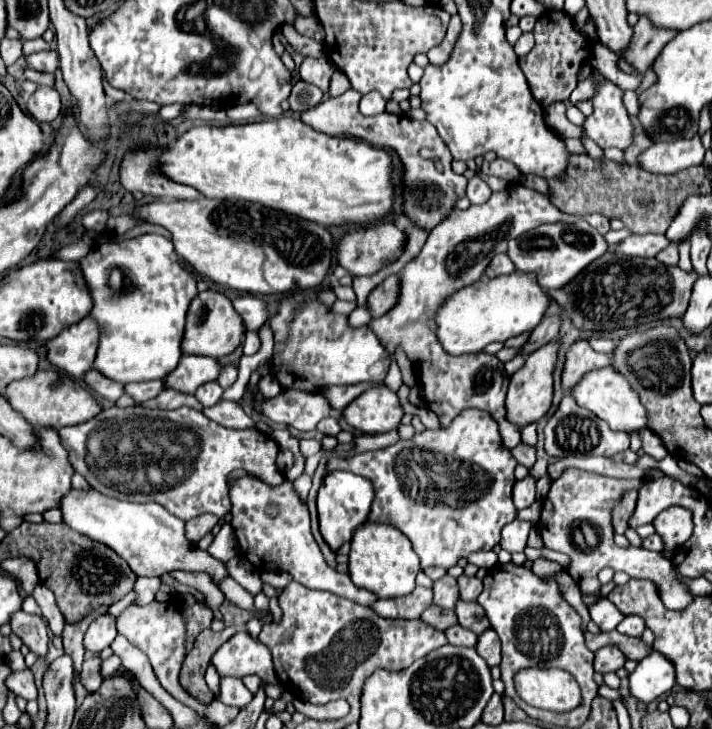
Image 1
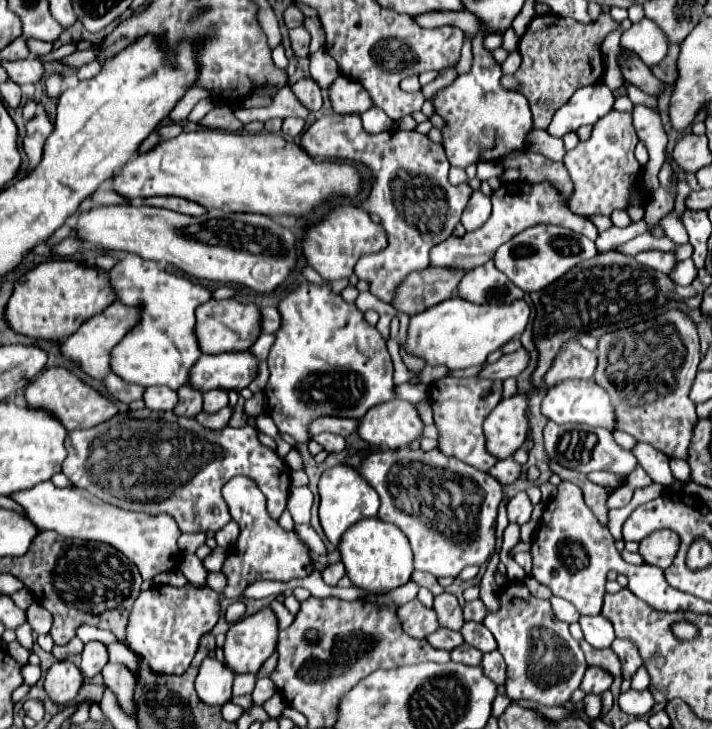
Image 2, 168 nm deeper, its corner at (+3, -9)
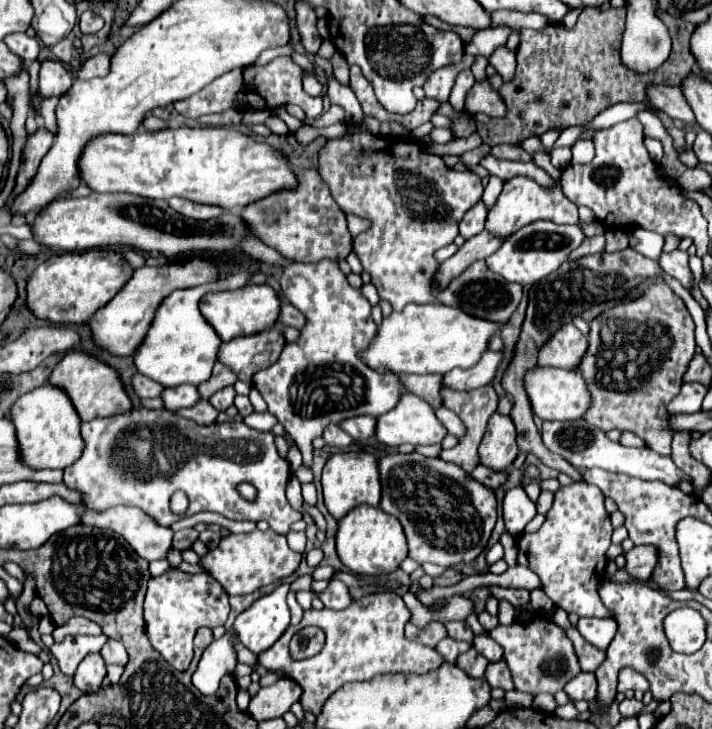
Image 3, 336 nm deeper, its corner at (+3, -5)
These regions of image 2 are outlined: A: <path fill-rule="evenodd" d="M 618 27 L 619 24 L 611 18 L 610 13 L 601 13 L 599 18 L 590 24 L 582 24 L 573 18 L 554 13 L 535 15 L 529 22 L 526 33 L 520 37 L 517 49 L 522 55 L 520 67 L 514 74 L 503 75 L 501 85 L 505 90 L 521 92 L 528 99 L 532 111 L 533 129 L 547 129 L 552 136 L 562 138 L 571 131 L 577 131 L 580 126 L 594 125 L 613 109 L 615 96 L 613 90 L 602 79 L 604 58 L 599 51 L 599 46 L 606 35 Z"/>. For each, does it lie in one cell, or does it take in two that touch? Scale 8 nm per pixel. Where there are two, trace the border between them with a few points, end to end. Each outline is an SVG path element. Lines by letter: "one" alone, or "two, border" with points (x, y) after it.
A: two, border (601, 79), (580, 87), (553, 114), (547, 129)

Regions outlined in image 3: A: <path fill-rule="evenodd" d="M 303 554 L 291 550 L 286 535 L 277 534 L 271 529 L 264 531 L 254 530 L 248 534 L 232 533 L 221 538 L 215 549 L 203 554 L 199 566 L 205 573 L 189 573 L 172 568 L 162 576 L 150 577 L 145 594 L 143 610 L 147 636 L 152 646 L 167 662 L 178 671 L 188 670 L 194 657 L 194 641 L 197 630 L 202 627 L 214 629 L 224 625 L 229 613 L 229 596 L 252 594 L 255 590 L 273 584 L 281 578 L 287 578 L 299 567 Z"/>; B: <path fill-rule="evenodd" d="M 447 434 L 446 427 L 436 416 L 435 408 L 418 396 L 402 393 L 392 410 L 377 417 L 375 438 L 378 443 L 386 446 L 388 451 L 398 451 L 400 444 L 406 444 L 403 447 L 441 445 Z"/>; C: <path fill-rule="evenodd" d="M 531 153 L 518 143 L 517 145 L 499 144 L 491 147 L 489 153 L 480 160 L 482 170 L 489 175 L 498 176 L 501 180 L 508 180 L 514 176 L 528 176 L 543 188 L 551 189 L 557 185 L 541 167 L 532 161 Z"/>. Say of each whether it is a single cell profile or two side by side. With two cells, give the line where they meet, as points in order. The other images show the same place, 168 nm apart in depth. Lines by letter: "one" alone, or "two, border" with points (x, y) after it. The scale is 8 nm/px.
A: two, border (204, 573), (209, 574), (221, 586), (228, 597)
B: one
C: two, border (488, 153), (518, 162), (531, 161)

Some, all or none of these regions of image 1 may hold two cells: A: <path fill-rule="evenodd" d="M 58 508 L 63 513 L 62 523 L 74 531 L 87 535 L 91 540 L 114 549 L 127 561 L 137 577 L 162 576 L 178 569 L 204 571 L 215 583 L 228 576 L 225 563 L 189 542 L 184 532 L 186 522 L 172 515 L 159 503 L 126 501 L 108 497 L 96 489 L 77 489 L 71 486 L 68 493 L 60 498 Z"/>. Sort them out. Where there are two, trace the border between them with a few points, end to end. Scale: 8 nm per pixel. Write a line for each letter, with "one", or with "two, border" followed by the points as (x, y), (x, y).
A: one

